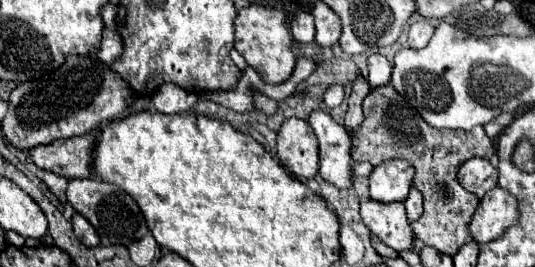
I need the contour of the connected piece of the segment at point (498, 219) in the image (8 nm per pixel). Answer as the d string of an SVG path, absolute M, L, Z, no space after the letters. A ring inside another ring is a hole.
M495 186L479 200L479 206L469 224L469 232L475 238L475 242L483 244L499 238L509 226L517 224L517 220L519 220L519 212L517 212L515 196Z

